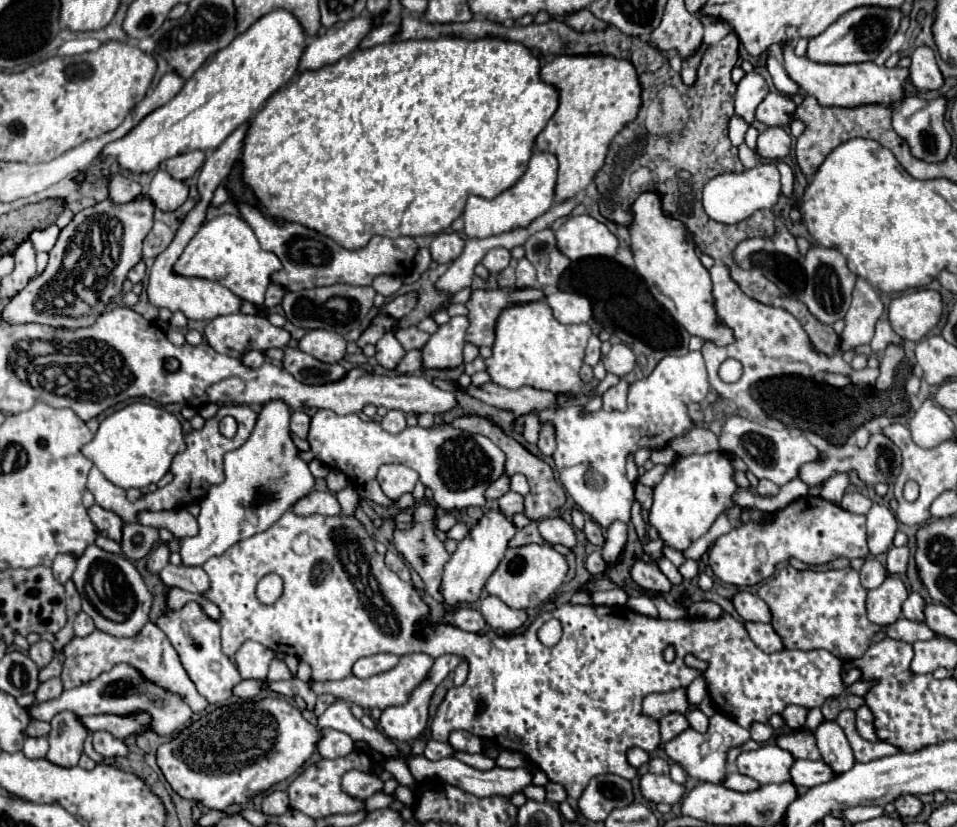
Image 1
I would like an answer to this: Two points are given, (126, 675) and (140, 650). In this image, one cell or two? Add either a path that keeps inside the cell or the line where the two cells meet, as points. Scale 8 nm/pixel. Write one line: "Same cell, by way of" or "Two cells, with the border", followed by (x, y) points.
Two cells, with the border (88, 682), (97, 678), (100, 674), (111, 670), (118, 664), (127, 664), (138, 670), (142, 678), (156, 686), (160, 686), (164, 690)

